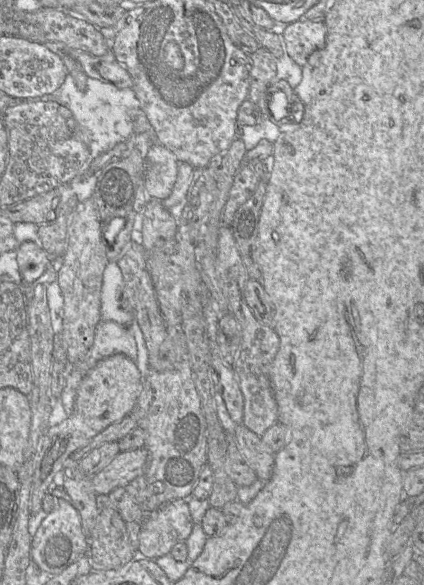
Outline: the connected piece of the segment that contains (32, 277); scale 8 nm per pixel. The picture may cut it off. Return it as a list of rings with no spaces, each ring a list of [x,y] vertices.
[[[26,241],[16,251],[23,286],[50,285],[57,279],[57,270],[41,245]]]

